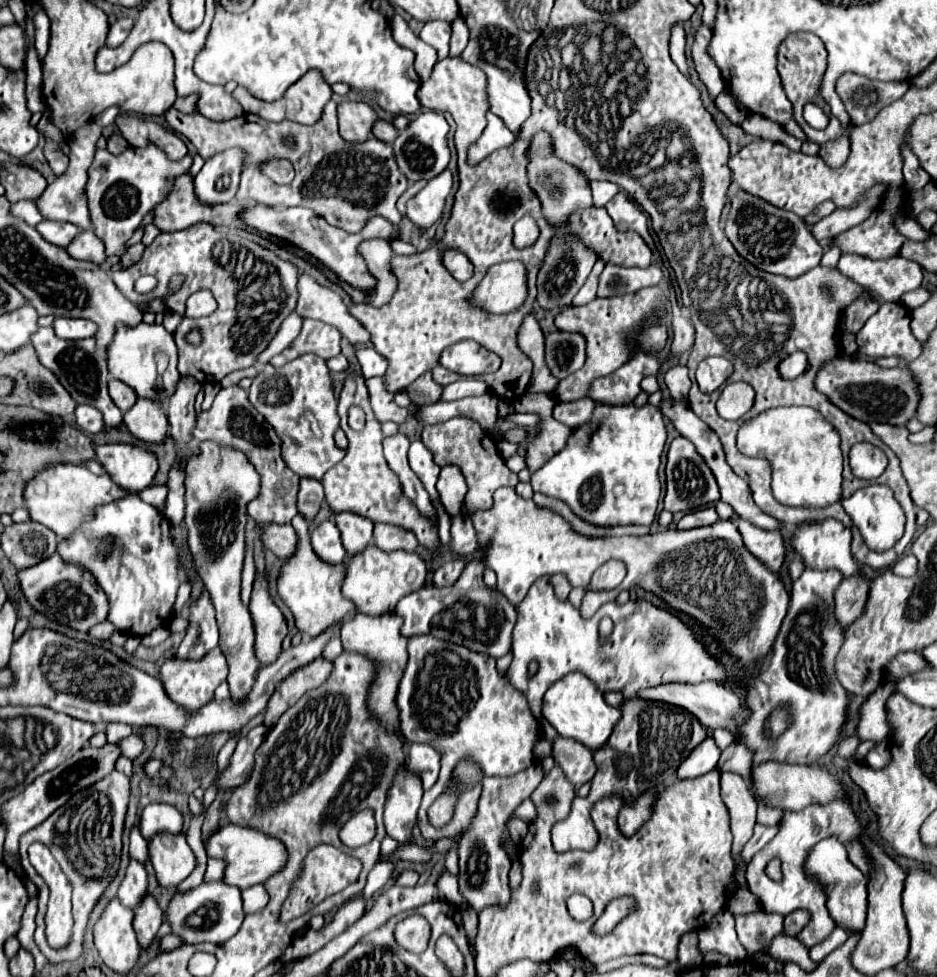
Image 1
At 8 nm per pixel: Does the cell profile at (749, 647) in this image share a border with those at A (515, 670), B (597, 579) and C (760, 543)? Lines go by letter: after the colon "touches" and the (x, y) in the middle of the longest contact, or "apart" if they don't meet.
A: touches (529, 588)
B: touches (605, 562)
C: touches (750, 551)

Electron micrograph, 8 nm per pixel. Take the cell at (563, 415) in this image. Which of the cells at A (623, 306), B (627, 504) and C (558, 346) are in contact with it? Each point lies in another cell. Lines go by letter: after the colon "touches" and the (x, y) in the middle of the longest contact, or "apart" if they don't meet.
A: touches (573, 400)
B: touches (590, 419)
C: apart

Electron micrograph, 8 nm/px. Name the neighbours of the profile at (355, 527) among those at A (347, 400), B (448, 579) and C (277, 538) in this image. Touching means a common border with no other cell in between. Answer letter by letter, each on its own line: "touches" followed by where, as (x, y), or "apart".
A: touches (356, 513)
B: apart
C: apart

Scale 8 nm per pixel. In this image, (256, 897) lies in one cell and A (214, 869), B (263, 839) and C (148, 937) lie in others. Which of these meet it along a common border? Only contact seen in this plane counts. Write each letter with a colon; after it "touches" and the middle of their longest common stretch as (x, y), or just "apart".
A: apart
B: touches (252, 885)
C: apart

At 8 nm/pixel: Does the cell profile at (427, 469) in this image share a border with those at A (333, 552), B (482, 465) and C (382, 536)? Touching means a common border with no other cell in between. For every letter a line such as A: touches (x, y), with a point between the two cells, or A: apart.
A: apart
B: touches (431, 453)
C: apart

